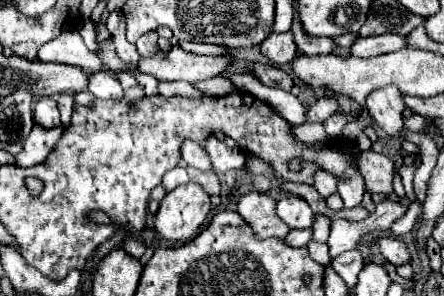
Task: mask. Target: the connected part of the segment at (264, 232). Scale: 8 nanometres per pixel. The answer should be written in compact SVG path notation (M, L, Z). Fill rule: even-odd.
M251 191L239 199L237 213L257 239L283 239L289 233L289 227L283 227L283 223L275 219L275 203L273 197L259 191Z

